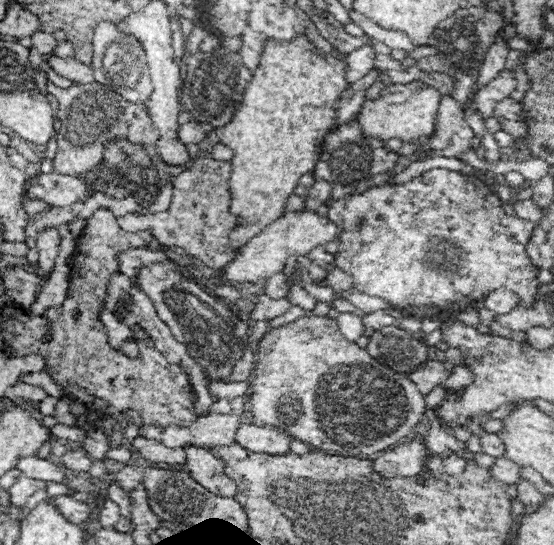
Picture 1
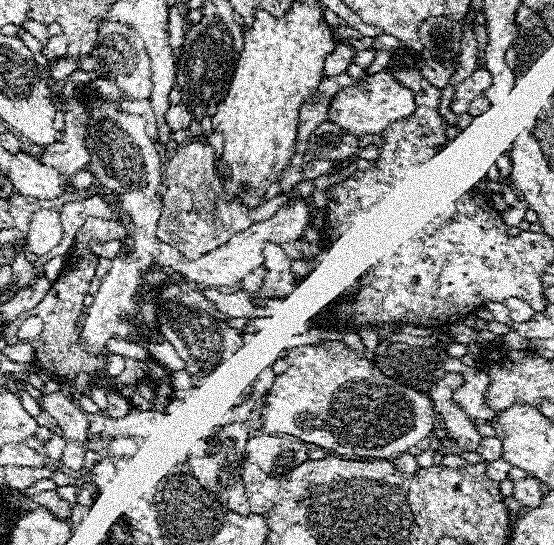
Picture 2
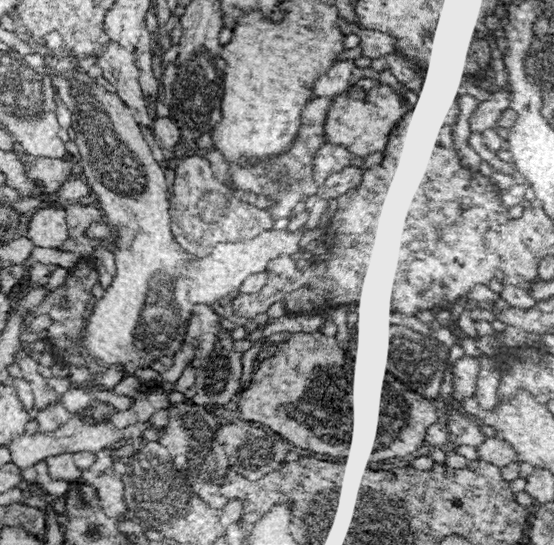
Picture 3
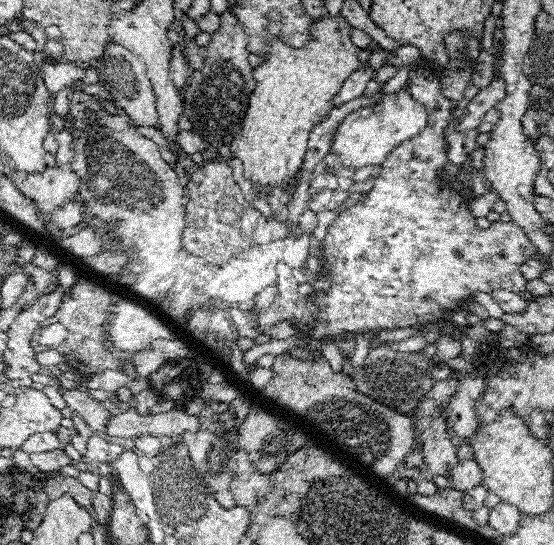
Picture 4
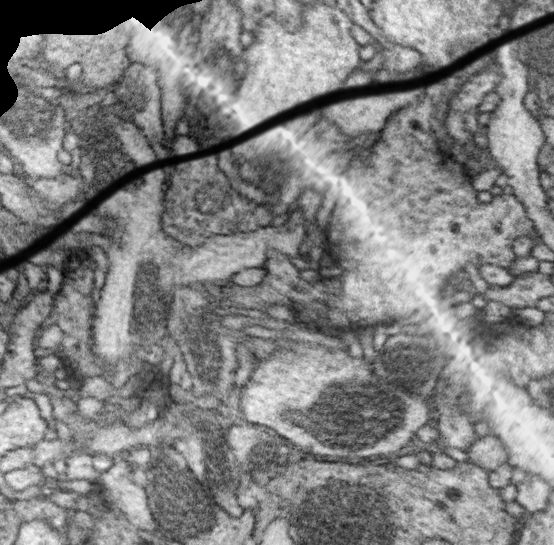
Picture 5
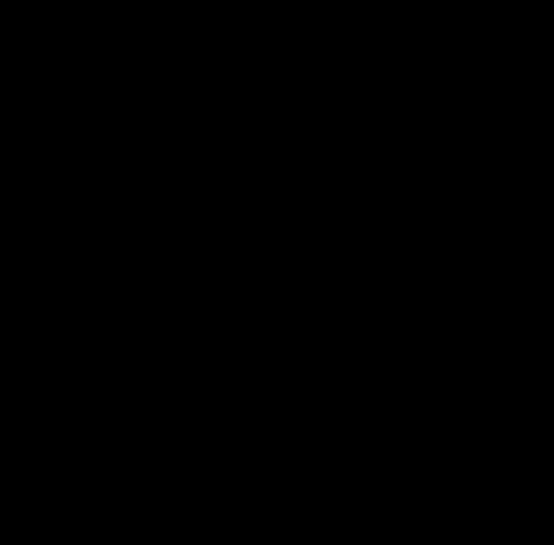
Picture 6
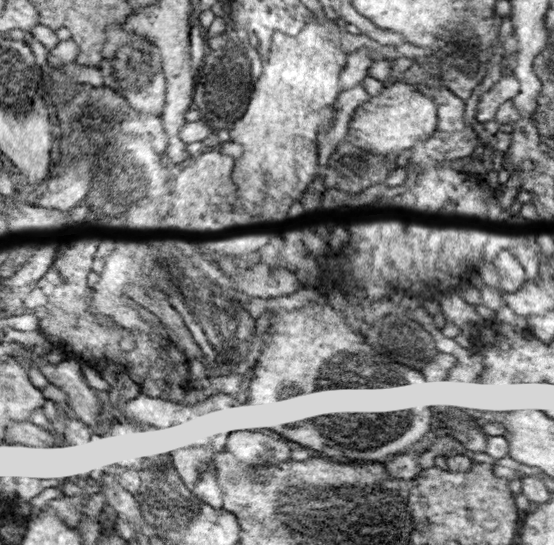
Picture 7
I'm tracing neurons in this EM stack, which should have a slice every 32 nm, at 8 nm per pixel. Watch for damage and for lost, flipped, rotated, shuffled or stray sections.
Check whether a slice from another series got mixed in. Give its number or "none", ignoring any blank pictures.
none

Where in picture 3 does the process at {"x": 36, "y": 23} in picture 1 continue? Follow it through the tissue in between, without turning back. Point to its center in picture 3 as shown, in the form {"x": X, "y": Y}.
{"x": 1, "y": 1}

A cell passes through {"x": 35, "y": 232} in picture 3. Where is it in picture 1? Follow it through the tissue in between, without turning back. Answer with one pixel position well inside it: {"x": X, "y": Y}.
{"x": 48, "y": 244}

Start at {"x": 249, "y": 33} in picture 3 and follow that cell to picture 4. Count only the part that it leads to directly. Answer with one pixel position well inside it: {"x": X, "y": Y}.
{"x": 295, "y": 93}

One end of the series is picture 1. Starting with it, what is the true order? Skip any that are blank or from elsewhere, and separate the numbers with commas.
1, 7, 2, 4, 5, 3

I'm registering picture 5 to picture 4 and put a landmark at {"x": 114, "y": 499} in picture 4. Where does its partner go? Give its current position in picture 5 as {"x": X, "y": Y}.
{"x": 99, "y": 516}

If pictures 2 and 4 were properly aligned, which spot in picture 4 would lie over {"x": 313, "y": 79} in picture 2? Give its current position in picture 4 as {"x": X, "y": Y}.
{"x": 329, "y": 104}

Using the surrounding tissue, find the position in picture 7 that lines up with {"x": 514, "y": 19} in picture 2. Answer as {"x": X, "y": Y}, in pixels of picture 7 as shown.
{"x": 542, "y": 25}

